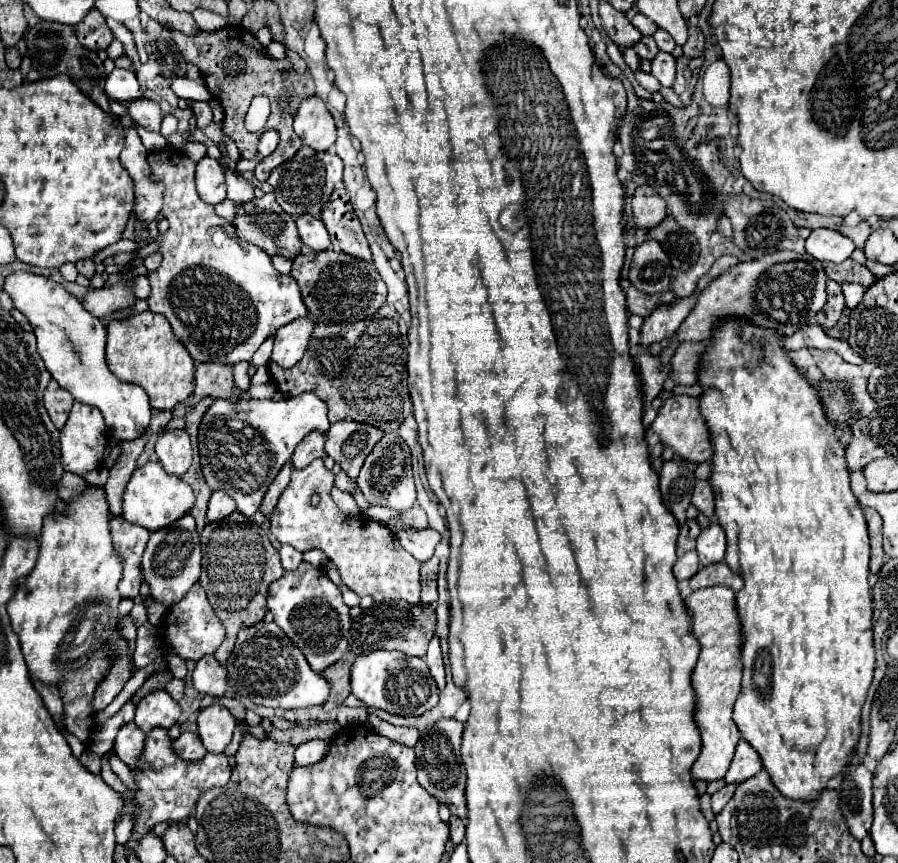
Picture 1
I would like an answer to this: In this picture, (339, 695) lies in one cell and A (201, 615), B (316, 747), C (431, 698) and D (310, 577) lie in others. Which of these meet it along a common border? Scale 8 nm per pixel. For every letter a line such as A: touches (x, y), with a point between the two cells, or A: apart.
A: apart
B: apart
C: touches (350, 676)
D: touches (333, 663)

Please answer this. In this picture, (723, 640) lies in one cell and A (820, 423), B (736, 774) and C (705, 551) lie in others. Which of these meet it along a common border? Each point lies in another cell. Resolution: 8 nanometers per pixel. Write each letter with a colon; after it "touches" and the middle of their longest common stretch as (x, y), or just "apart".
A: touches (742, 665)
B: touches (732, 758)
C: apart

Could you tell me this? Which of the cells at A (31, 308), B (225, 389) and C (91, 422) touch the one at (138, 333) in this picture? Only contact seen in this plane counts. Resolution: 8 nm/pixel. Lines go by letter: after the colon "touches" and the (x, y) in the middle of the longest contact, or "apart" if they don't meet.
A: touches (117, 376)
B: touches (193, 389)
C: apart

